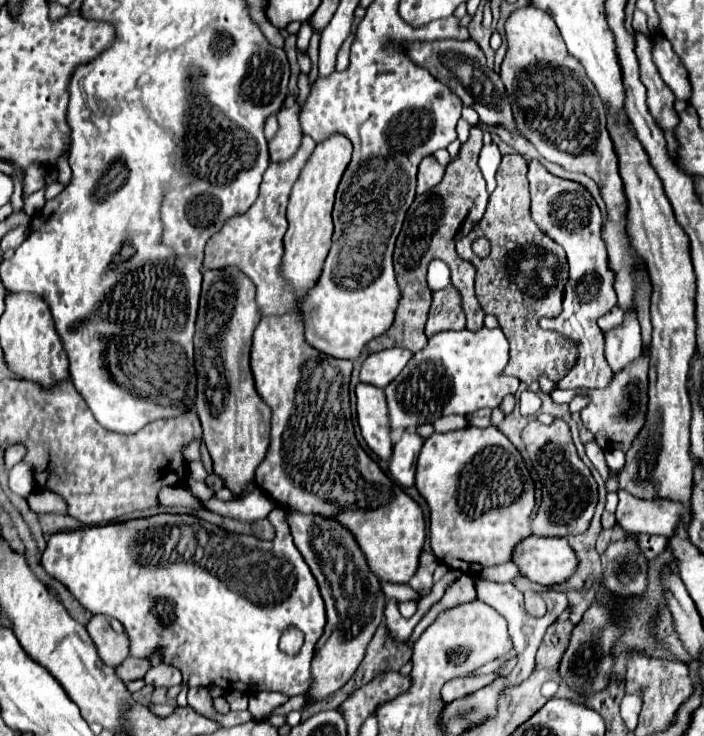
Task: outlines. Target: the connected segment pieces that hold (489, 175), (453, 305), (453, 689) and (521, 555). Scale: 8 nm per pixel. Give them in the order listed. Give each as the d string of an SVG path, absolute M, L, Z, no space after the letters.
M495 142L491 144L485 144L481 154L479 154L479 168L487 180L487 191L491 195L496 188L495 172L497 172L497 166L501 162L501 152L497 148Z
M453 286L433 292L433 302L429 310L429 318L425 324L427 338L445 332L445 330L463 330L465 328L465 314L461 310L459 292Z
M493 674L479 676L479 678L453 678L443 686L441 696L449 704L451 700L457 700L457 698L467 696L467 694L487 686L491 680L493 680Z
M531 534L515 546L513 562L519 566L519 574L531 582L553 586L571 576L577 558L567 538L539 538Z

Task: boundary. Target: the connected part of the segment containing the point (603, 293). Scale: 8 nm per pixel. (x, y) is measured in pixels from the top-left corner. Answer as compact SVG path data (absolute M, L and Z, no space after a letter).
M529 160L527 178L531 186L531 218L549 238L563 246L569 262L569 280L565 284L563 312L557 318L545 318L539 322L541 328L561 332L577 346L577 362L559 382L559 388L605 386L609 384L609 376L613 376L613 372L603 354L603 330L597 326L597 318L609 312L613 304L617 304L617 292L613 286L615 272L609 266L607 246L601 238L603 222L599 206L585 186L573 180L553 176L539 164L539 160Z

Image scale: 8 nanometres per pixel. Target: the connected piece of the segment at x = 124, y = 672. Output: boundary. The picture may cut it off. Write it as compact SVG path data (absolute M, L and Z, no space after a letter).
M129 656L129 658L125 658L125 660L115 668L115 672L117 672L117 676L127 684L127 682L131 682L131 680L143 678L145 672L149 670L149 666L151 666L149 662L141 660L141 658Z

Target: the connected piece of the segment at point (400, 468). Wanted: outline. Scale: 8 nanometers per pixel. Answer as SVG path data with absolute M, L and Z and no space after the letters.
M405 432L403 438L393 446L393 456L389 460L389 474L403 488L413 486L415 462L417 462L421 444L423 444L423 438L419 434Z

